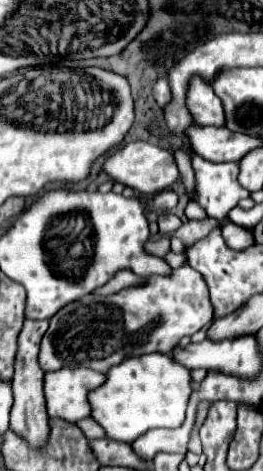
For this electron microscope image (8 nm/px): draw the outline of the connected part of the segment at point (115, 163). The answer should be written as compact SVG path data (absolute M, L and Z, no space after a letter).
M133 141L133 143L127 143L125 147L117 149L105 161L103 169L115 181L119 181L119 183L135 189L137 193L143 193L143 195L161 193L161 191L169 189L179 179L179 169L175 165L173 155L167 149L163 149L159 145L153 145L153 143L147 143L147 141Z

